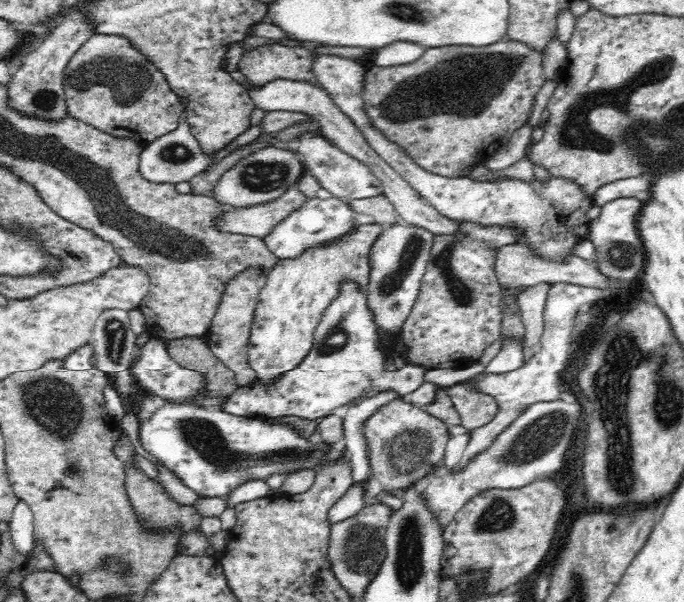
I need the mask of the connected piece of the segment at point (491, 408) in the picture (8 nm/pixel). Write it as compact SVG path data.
M466 382L450 386L446 390L446 394L450 396L450 400L460 416L460 424L466 426L470 432L488 424L498 412L498 404L492 396L482 394L482 392L472 394L472 386Z

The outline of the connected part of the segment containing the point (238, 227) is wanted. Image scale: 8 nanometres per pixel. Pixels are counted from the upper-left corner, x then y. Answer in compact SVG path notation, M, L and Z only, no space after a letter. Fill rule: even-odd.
M288 188L280 198L274 202L258 204L258 206L246 206L226 208L214 222L214 226L228 234L246 234L252 238L266 238L266 234L280 224L286 216L294 214L298 208L302 208L308 202L308 198L296 190Z

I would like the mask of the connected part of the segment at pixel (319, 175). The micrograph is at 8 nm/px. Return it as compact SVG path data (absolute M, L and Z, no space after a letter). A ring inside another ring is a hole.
M306 132L298 142L302 142L300 148L296 148L300 162L304 166L308 166L308 170L322 184L322 188L332 192L336 198L340 198L340 200L362 200L362 198L376 198L376 196L384 194L382 182L370 172L370 168L366 164L362 164L354 156L342 152L340 148L332 146L330 142L318 138L318 134Z

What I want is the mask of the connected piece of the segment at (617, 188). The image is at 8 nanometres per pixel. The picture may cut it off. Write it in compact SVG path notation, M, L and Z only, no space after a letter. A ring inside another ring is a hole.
M642 174L636 178L626 178L626 180L618 180L618 182L610 182L602 188L596 190L596 194L592 196L592 206L604 206L610 200L616 198L638 198L640 202L648 200L648 188L650 188L650 174Z

